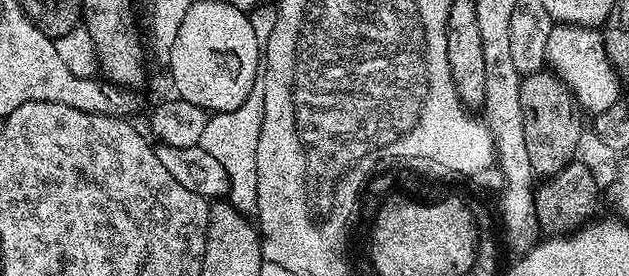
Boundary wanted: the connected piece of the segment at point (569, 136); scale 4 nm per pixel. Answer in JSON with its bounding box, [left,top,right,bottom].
[519,69,581,177]

